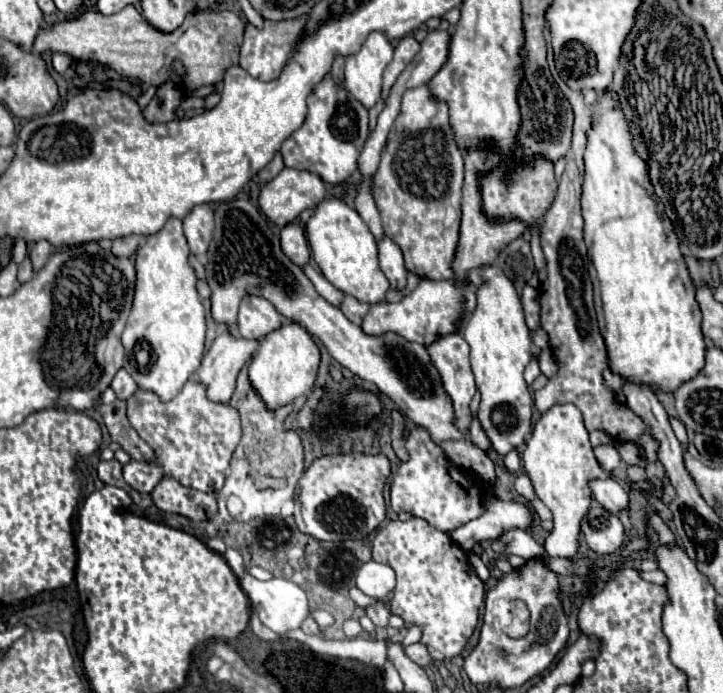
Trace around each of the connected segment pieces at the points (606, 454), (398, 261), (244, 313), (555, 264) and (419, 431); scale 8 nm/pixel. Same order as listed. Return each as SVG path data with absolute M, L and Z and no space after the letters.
M608 444L608 446L596 446L594 452L596 452L596 458L598 458L600 466L604 470L608 470L608 472L612 472L620 464L620 454L618 454L618 450L612 444Z
M382 236L378 240L378 258L380 258L382 272L390 280L390 286L392 288L404 288L408 272L406 272L406 266L404 266L400 246L392 238Z
M244 296L238 310L238 334L242 338L264 338L276 330L282 318L274 306L262 296Z
M568 158L566 162L566 170L558 182L558 190L554 196L554 202L550 206L550 210L546 212L544 218L544 228L540 234L540 244L546 256L546 280L540 286L540 306L542 306L542 328L548 332L550 338L550 346L552 352L558 360L558 374L554 378L548 380L548 384L534 392L534 408L544 414L548 412L552 406L556 404L574 404L582 416L584 416L584 426L586 430L604 430L606 434L610 434L614 440L618 442L636 442L644 448L648 462L656 462L658 460L658 440L648 432L648 426L642 422L642 418L624 402L620 402L616 398L616 394L610 390L610 386L606 384L602 370L604 370L604 338L598 330L598 322L596 322L596 312L594 312L594 304L592 304L592 282L588 276L588 256L586 256L586 246L582 240L582 216L580 216L580 194L582 194L582 176L574 164L572 158Z
M410 426L404 442L410 458L402 462L392 476L390 506L394 512L406 510L412 516L428 520L430 526L448 532L458 526L458 522L478 518L486 510L484 488L446 456L446 452L430 438L430 432L424 426Z

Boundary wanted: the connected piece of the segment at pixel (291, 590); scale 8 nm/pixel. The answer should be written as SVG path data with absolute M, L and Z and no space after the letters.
M246 570L244 576L240 578L240 586L246 592L246 596L250 598L250 604L256 608L260 622L278 634L300 628L302 620L308 616L306 592L298 584L294 584L286 578L274 578L274 582L260 582L254 576L250 576L250 572Z

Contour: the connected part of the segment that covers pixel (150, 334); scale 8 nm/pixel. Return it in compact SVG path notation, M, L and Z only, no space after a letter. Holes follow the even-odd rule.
M168 218L164 228L146 236L146 242L136 252L136 288L132 312L122 332L122 344L126 350L124 368L132 374L140 388L156 392L164 402L174 398L186 380L194 376L202 362L204 338L206 338L206 314L196 290L196 272L188 264L190 248L182 232L180 218ZM136 340L148 340L156 358L146 374L138 372L130 364L130 354Z

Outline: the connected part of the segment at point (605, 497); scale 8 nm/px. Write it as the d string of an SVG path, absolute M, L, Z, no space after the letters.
M594 480L590 482L590 488L592 488L592 494L594 498L612 514L618 514L620 510L626 510L628 508L628 502L630 502L630 496L628 492L614 480Z

